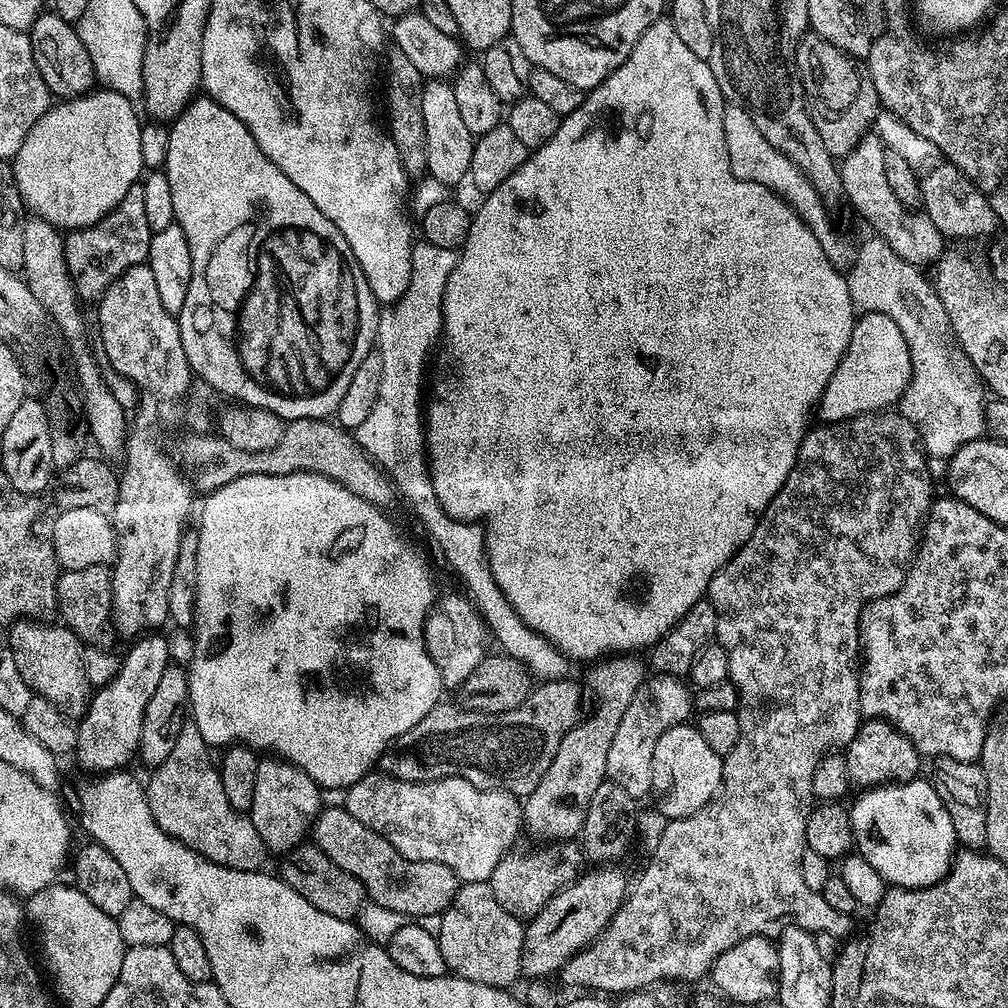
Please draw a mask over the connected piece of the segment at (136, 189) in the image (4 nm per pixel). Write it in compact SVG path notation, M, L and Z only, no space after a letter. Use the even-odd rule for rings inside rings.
M137 182L126 190L126 198L98 222L85 228L73 228L65 235L66 266L76 284L77 297L100 297L130 266L143 264L148 259L152 241L150 222L146 222L146 209L142 183Z

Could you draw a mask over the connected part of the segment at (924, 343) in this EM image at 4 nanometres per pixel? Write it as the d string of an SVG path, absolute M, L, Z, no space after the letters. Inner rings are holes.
M888 304L888 313L884 318L891 320L903 337L910 365L910 373L907 381L907 384L909 384L904 392L902 402L900 401L898 407L915 430L923 451L929 457L932 455L933 459L939 460L955 451L959 447L959 443L983 435L985 431L984 409L986 395L984 396L983 394L984 390L982 386L970 386L966 379L960 378L955 373L949 362L940 360L940 356L936 356L936 354L946 354L946 347L943 350L932 348L932 344L928 342L928 338L924 336L924 332L918 326L920 322L914 320L916 313L917 311L912 308L904 316L904 312L900 312L900 308L896 304Z

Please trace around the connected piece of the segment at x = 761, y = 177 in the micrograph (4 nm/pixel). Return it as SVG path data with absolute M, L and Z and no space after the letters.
M725 103L722 130L726 134L726 154L730 158L730 170L734 178L758 182L781 196L792 207L794 214L798 214L798 218L802 218L802 222L810 226L810 234L818 238L826 258L830 258L835 268L843 269L846 264L846 260L844 262L846 246L838 242L838 234L829 209L825 208L822 198L818 198L818 190L810 186L806 174L802 174L802 170L798 170L798 166L794 166L794 162L790 162L790 158L786 158L782 150L774 150L774 146L770 146L770 142L762 138L758 126L754 126L754 118L750 118L750 114L746 114L746 110L742 110L737 104Z

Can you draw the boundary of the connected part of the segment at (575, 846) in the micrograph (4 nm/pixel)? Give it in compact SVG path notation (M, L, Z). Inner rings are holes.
M548 842L540 847L538 852L530 856L515 856L509 854L494 866L494 874L488 879L487 884L494 890L494 898L502 905L506 914L514 914L521 922L537 916L563 888L569 888L582 874L586 864L586 857L581 845L576 842Z

